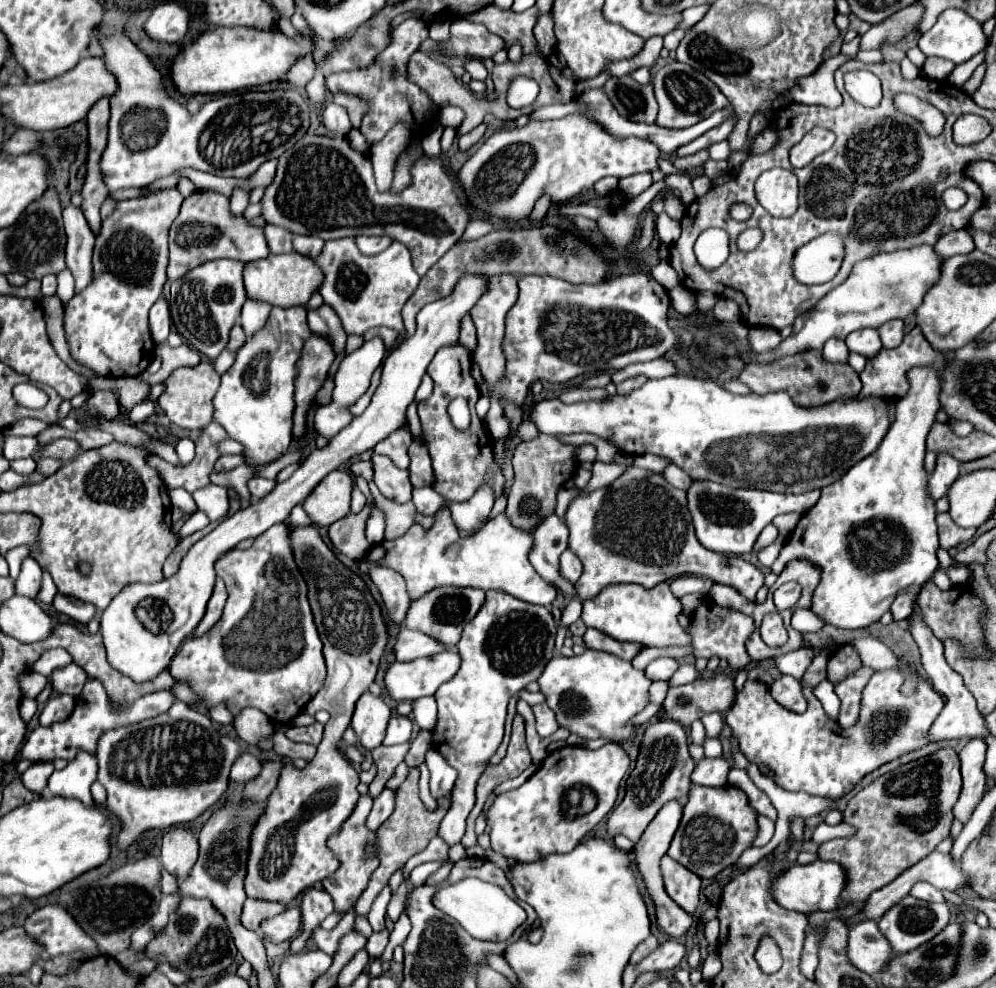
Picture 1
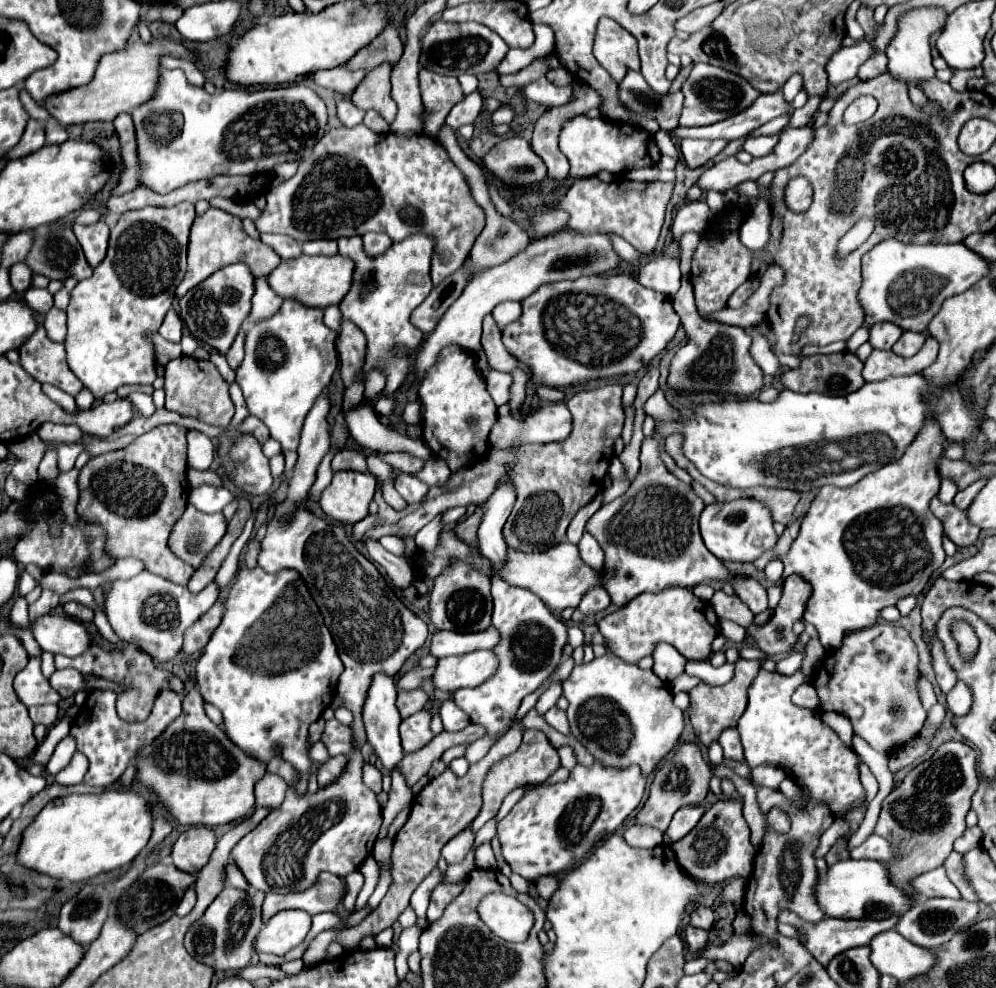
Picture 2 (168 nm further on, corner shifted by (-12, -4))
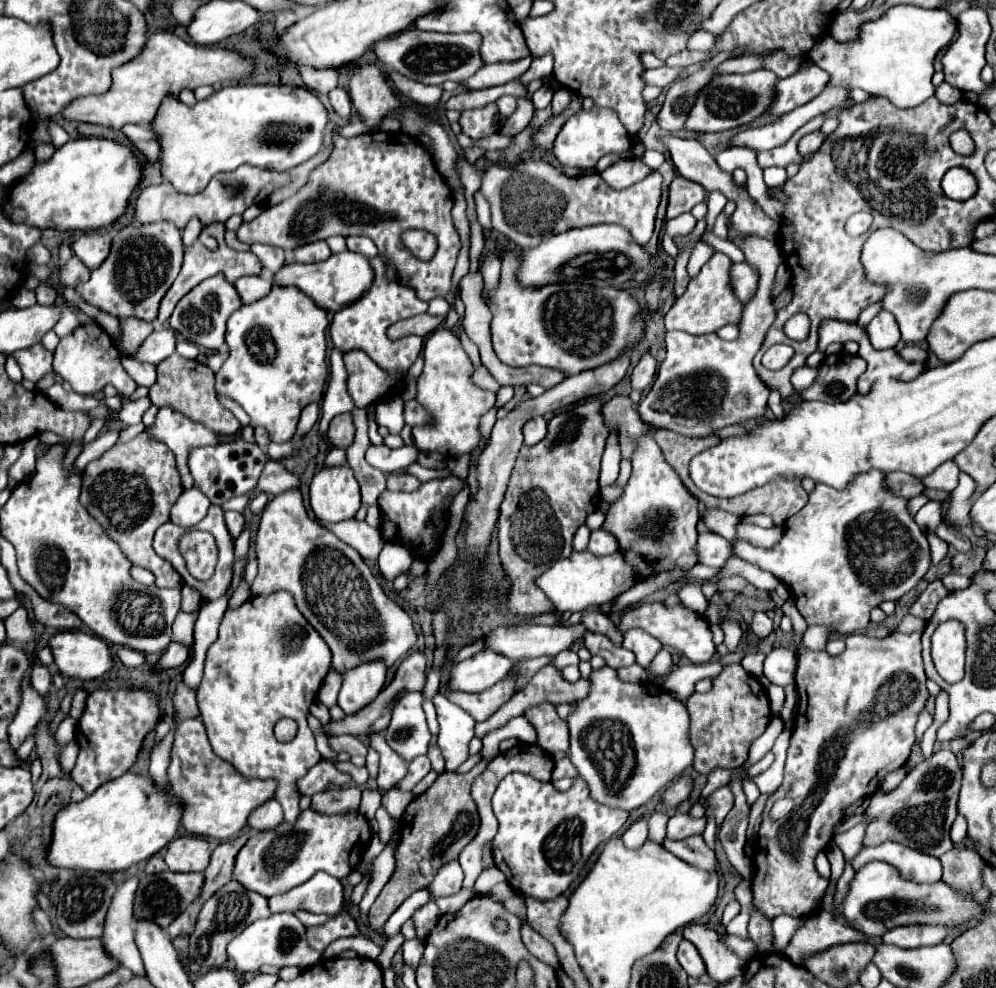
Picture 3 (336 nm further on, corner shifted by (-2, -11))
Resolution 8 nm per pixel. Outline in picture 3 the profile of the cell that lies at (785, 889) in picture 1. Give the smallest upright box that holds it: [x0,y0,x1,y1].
[838,862,980,938]

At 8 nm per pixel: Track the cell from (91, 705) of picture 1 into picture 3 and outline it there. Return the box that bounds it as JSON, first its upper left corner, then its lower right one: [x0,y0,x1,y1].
[72,690,164,792]

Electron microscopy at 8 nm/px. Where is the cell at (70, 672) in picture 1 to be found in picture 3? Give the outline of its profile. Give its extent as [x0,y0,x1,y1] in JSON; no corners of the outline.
[32,662,52,696]

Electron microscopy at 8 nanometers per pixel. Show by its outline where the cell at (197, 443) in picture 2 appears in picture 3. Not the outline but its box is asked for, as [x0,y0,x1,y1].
[148,408,220,488]

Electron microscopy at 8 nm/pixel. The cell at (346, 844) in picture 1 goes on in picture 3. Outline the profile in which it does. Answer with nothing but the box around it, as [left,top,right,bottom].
[396,756,430,792]

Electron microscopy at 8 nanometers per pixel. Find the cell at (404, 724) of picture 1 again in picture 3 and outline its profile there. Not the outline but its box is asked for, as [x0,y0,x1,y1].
[384,692,432,762]

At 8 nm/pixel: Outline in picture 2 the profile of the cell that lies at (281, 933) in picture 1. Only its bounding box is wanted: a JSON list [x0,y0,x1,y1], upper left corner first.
[254,909,310,957]

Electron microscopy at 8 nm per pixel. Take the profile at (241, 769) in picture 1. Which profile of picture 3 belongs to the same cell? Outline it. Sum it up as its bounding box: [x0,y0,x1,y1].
[248,798,284,830]

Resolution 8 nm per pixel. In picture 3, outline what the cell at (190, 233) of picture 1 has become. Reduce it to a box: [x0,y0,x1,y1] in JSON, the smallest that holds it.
[156,222,262,326]

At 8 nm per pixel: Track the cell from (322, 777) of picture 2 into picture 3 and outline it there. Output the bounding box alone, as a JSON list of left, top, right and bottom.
[312,786,360,814]

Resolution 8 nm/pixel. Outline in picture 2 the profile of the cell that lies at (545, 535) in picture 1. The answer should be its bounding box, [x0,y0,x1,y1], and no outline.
[578,587,610,615]

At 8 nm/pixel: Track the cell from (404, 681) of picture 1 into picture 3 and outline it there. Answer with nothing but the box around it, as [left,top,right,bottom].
[450,650,512,692]

